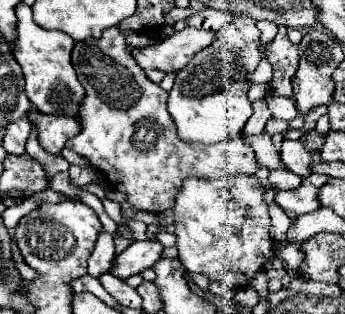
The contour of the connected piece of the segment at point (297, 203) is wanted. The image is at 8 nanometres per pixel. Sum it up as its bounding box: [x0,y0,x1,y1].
[276,175,328,215]

